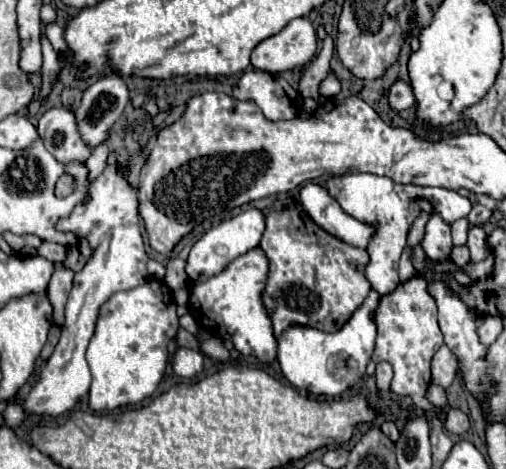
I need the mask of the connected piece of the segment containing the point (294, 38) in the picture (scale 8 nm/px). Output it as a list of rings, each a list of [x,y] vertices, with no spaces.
[[[293,19],[283,31],[265,39],[251,53],[251,65],[267,73],[309,65],[317,53],[317,33],[309,19]]]

